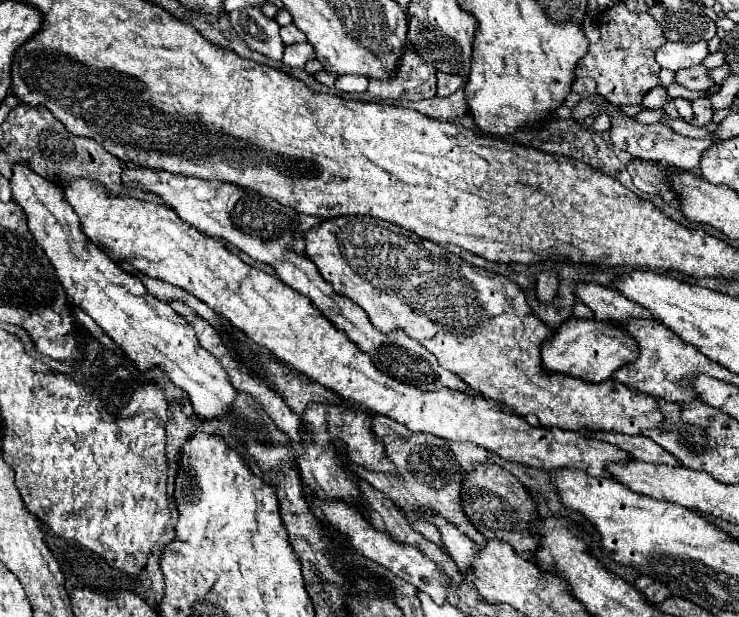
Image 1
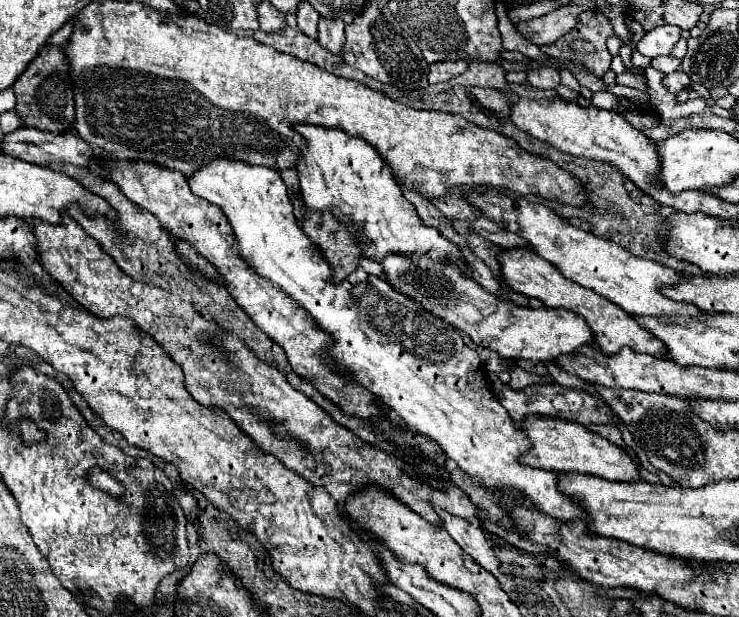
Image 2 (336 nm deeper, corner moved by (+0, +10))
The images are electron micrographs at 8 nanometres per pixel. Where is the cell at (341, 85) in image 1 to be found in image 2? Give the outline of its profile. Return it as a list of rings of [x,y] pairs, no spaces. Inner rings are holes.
[[[319,19],[319,45],[329,53],[343,55],[343,41],[345,41],[345,25],[343,21],[335,19]]]

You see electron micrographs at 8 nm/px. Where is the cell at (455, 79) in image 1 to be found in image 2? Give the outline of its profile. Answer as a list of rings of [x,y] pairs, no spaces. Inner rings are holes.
[[[443,61],[443,63],[433,63],[429,67],[429,83],[439,83],[439,81],[449,81],[457,75],[461,75],[467,69],[467,61]]]

